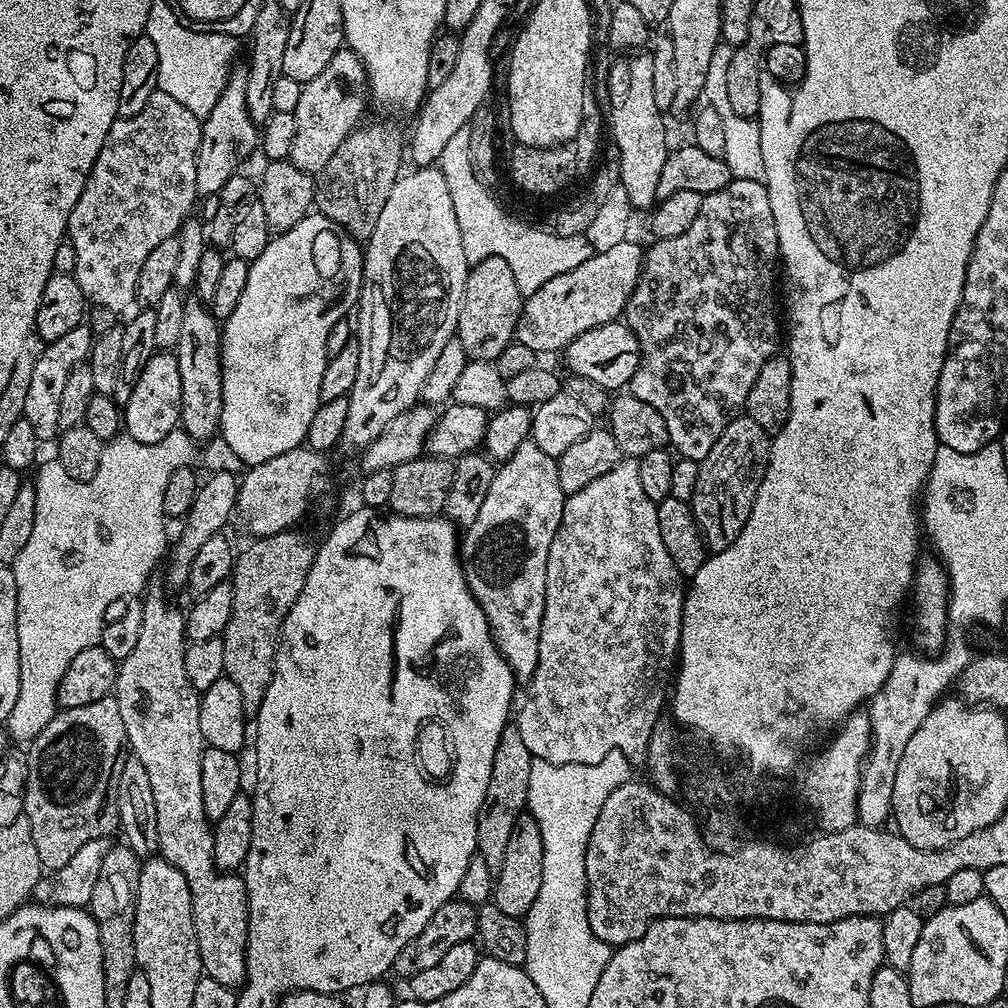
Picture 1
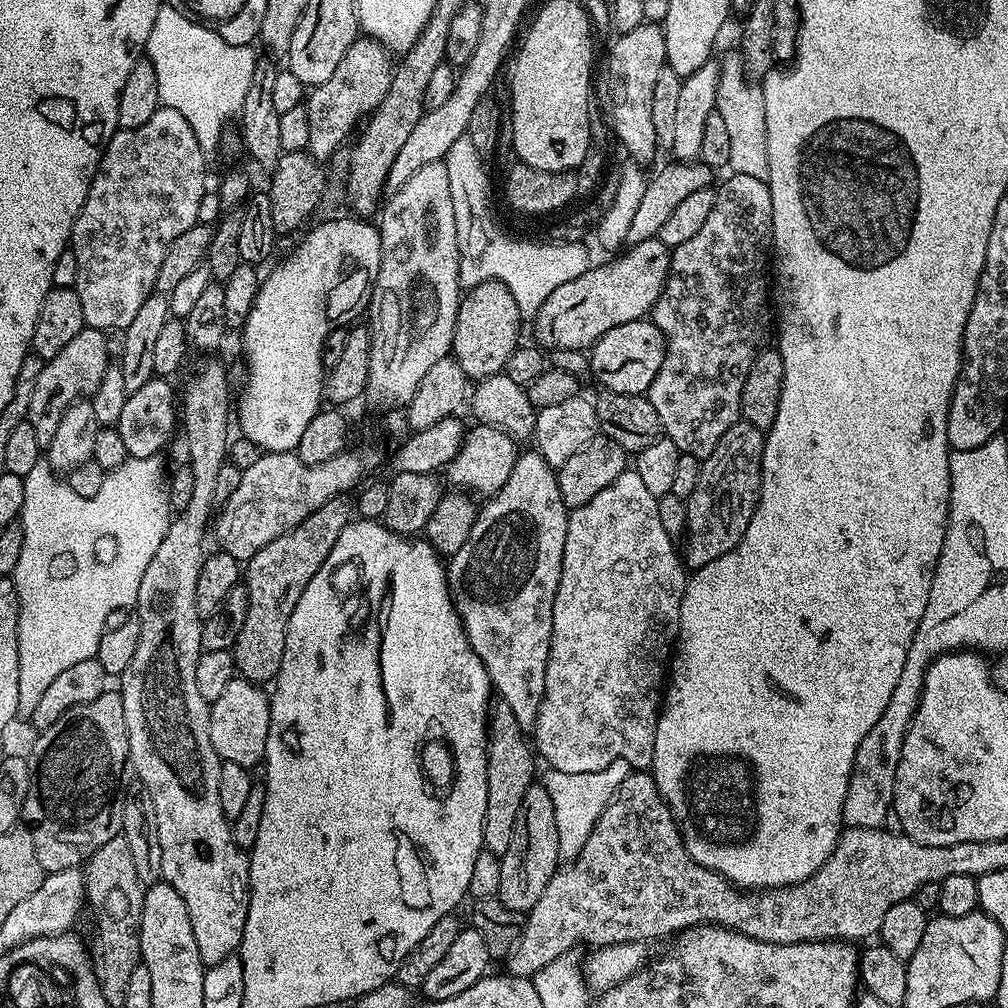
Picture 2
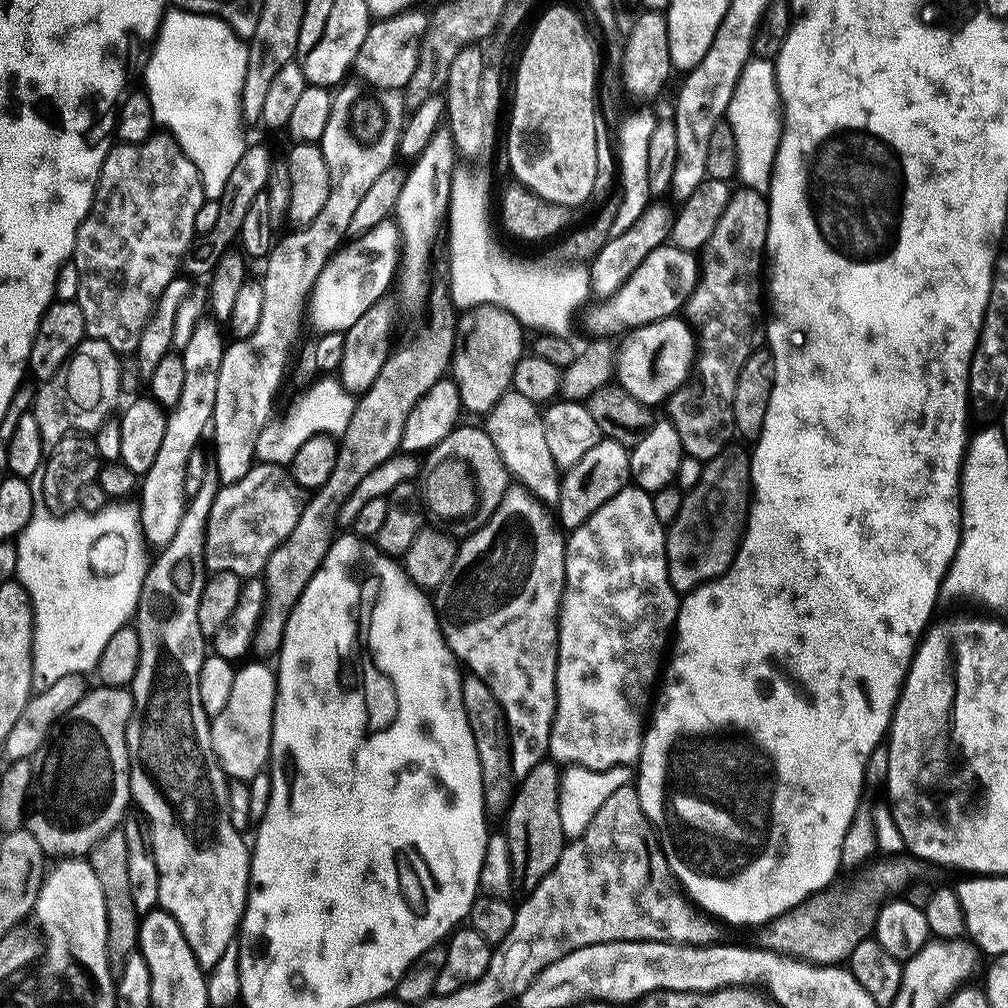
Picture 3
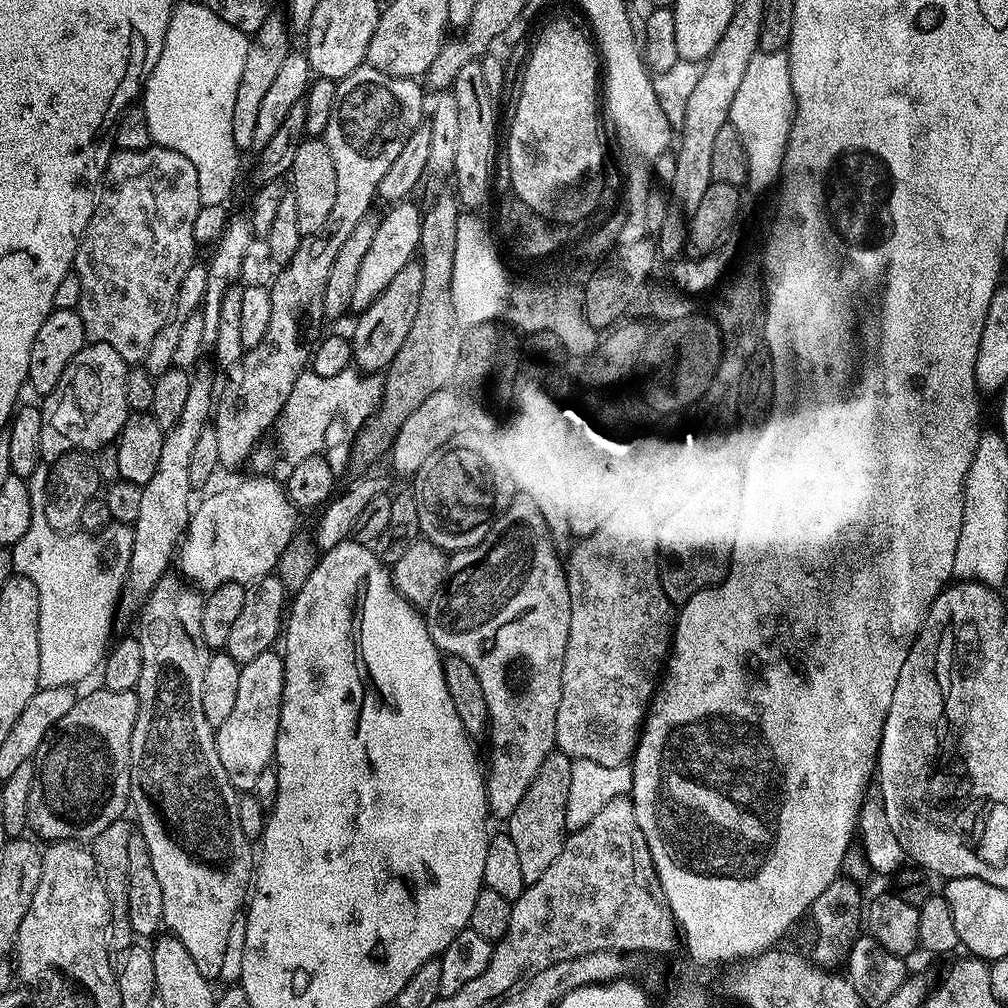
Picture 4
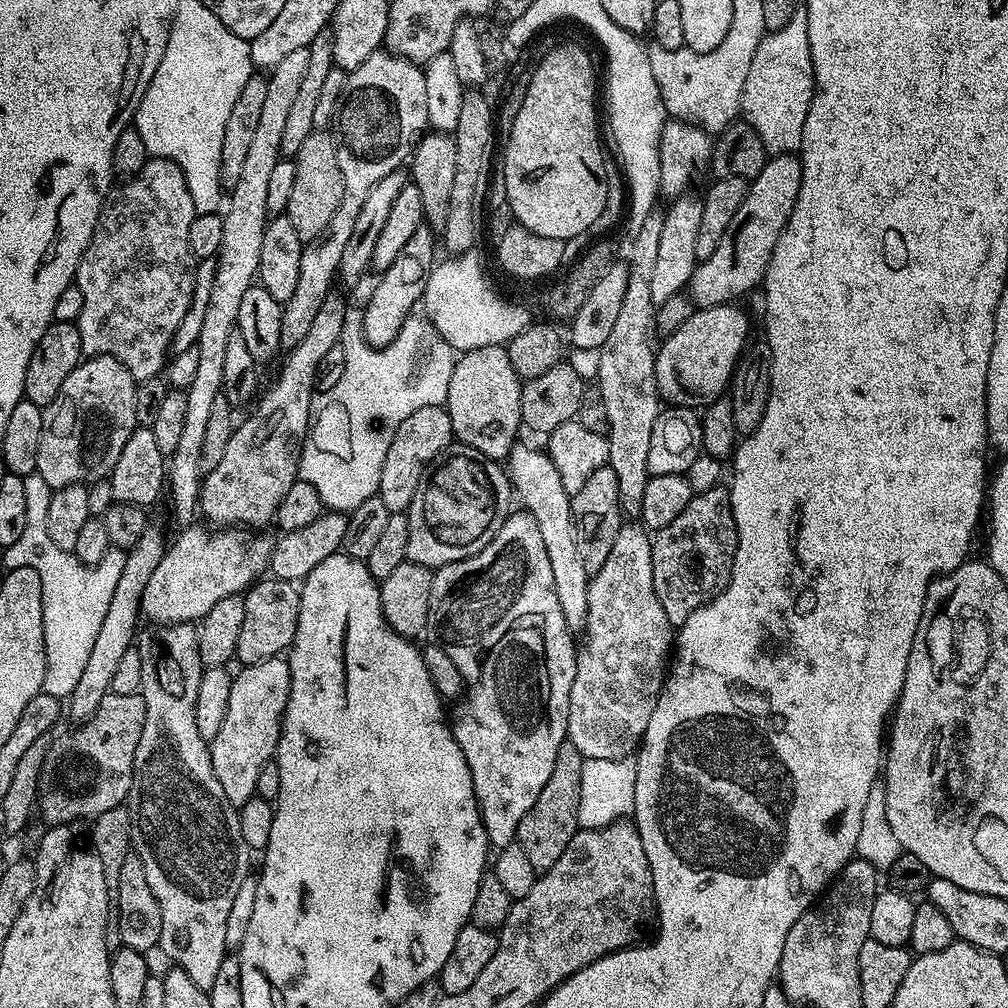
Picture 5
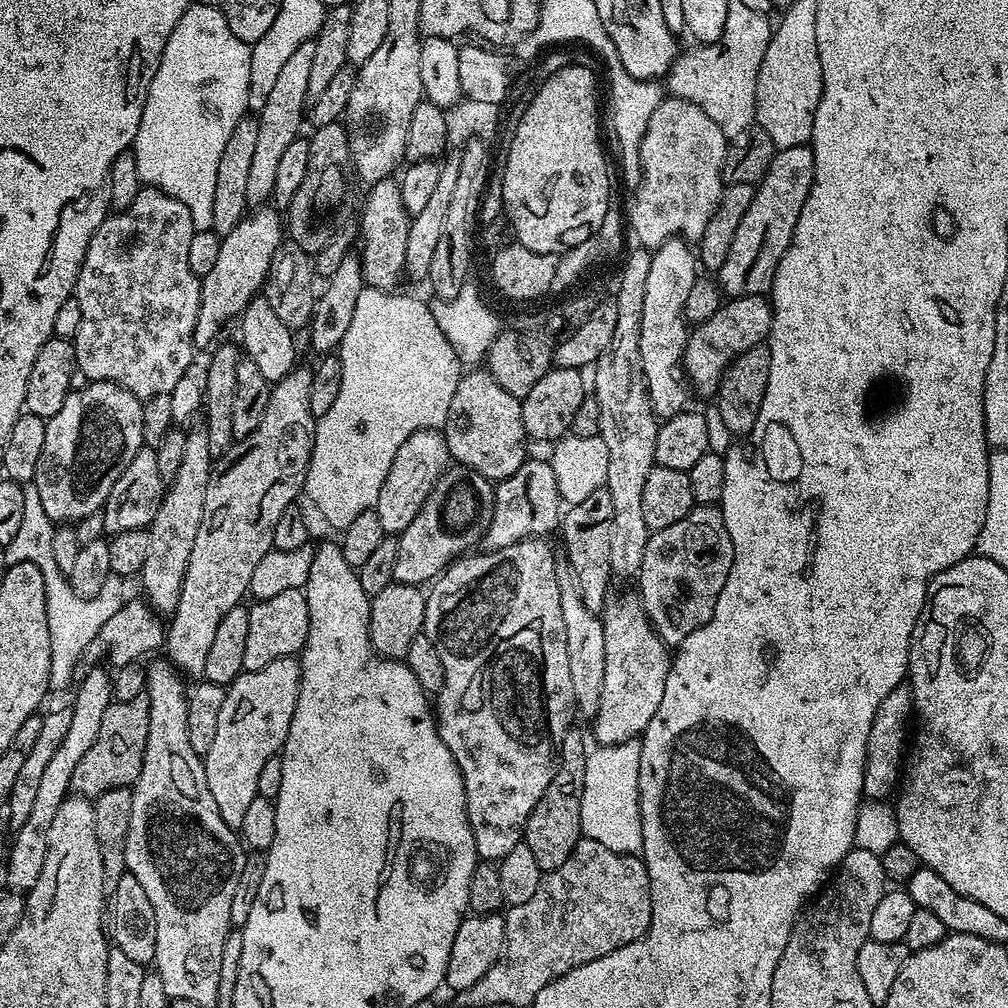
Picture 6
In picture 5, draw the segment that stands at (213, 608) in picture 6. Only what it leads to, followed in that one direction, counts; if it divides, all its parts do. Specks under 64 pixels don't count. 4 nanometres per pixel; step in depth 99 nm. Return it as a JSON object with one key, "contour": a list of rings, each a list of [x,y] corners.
{"contour":[[[329,294],[310,330],[306,330],[306,338],[285,355],[288,357],[268,393],[264,397],[261,395],[251,409],[253,412],[233,427],[232,437],[218,466],[207,472],[202,480],[198,508],[202,516],[204,512],[209,525],[260,530],[263,524],[273,523],[282,498],[286,498],[286,490],[290,490],[298,478],[300,450],[304,447],[304,437],[308,435],[314,411],[318,362],[340,343],[345,315],[343,302],[336,294]]]}

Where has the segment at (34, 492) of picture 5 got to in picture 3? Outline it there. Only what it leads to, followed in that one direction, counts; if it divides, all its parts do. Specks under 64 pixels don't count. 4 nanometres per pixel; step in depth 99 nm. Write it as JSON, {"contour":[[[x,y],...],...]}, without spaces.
{"contour":[[[112,502],[107,507],[98,510],[96,513],[86,513],[79,510],[65,511],[65,516],[56,516],[53,509],[45,506],[38,506],[32,511],[30,522],[20,531],[18,539],[15,541],[18,550],[18,566],[16,567],[15,579],[28,592],[28,597],[32,603],[32,686],[36,692],[46,690],[58,682],[58,678],[66,678],[66,674],[88,674],[93,671],[102,658],[102,649],[106,647],[106,642],[110,642],[112,635],[118,629],[125,627],[136,615],[136,603],[142,590],[142,582],[148,573],[150,563],[150,552],[144,549],[146,539],[144,530],[140,527],[140,509],[135,503],[120,504],[124,502]]]}

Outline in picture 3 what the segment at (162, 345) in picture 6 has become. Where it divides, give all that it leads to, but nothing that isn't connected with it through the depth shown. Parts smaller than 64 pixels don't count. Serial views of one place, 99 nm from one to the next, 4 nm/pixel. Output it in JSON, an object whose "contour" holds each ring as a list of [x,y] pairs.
{"contour":[[[153,134],[140,144],[123,142],[109,147],[102,162],[100,181],[92,199],[92,209],[76,232],[76,245],[71,259],[78,266],[78,294],[75,302],[82,310],[84,331],[93,340],[109,344],[117,354],[135,353],[138,338],[149,327],[148,319],[160,295],[172,284],[182,261],[193,247],[195,219],[205,207],[204,187],[198,166],[182,150],[171,134]]]}

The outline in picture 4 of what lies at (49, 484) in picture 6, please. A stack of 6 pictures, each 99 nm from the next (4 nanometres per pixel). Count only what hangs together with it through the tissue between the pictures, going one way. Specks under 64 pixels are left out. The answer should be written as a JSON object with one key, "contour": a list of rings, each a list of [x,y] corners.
{"contour":[[[85,343],[84,348],[78,350],[74,358],[70,358],[70,366],[66,366],[66,370],[62,370],[62,378],[58,378],[58,386],[54,386],[52,393],[43,397],[39,405],[42,418],[40,451],[45,461],[52,462],[73,450],[79,450],[85,454],[96,454],[113,438],[119,437],[130,415],[126,398],[129,371],[129,365],[122,358],[122,354],[118,354],[114,346],[105,344]]]}

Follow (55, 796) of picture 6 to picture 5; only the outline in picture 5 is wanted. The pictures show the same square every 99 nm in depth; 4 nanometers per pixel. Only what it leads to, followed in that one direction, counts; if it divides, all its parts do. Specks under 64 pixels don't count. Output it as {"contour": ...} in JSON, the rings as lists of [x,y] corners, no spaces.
{"contour":[[[155,526],[145,528],[142,538],[138,538],[135,546],[127,549],[122,566],[122,574],[118,578],[118,587],[114,590],[114,598],[110,598],[110,607],[106,609],[106,618],[102,618],[102,627],[98,630],[98,638],[94,641],[94,647],[90,649],[90,659],[82,670],[78,686],[66,698],[66,716],[72,722],[88,720],[98,710],[98,702],[106,698],[106,694],[112,691],[114,673],[117,670],[122,654],[126,654],[128,648],[133,647],[136,636],[136,619],[141,619],[140,603],[142,594],[146,590],[146,582],[150,582],[150,574],[162,562],[166,540]]]}

